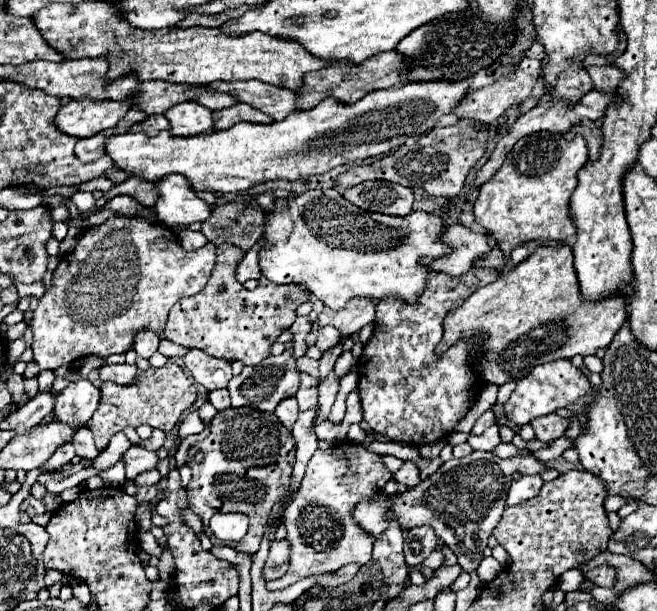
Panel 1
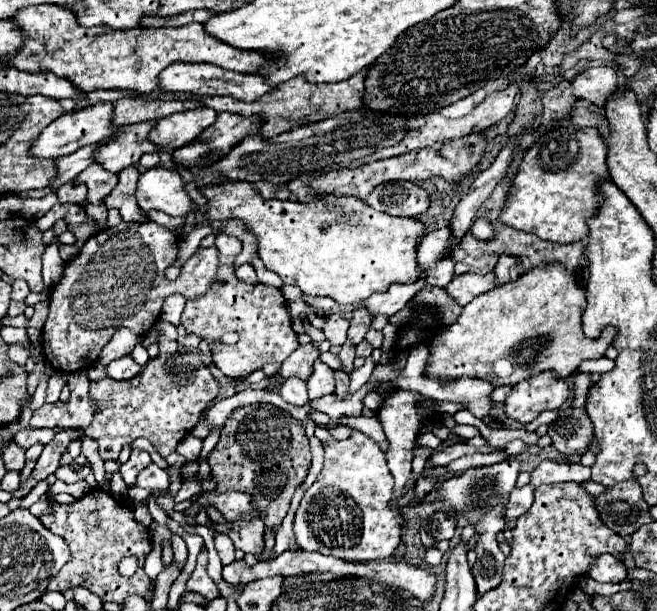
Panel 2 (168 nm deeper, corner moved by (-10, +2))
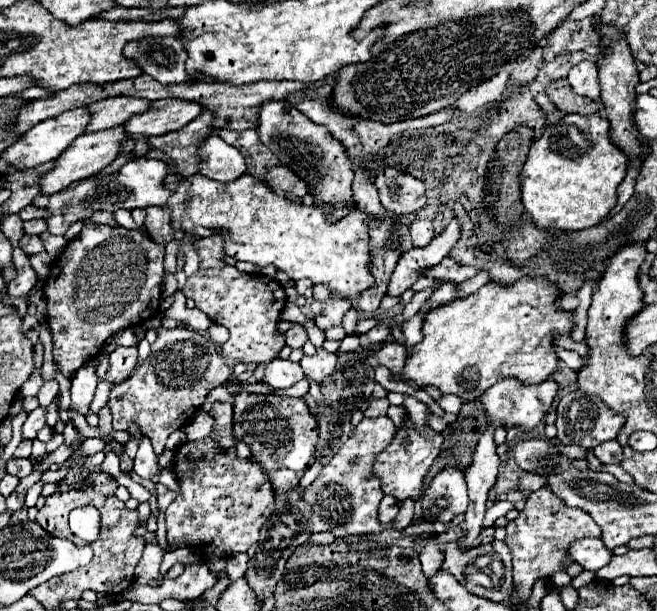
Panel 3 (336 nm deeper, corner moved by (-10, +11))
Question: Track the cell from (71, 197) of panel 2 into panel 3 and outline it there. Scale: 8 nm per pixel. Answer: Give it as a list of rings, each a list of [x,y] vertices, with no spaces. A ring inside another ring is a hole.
[[[114,126],[114,128],[108,128],[108,130],[100,130],[100,132],[92,132],[92,134],[82,134],[82,136],[78,136],[78,138],[60,154],[60,158],[58,158],[56,164],[54,164],[54,168],[52,168],[50,172],[46,172],[46,174],[38,180],[40,194],[52,196],[52,194],[68,188],[72,182],[80,182],[80,180],[84,180],[84,178],[88,178],[88,176],[94,176],[94,174],[98,174],[100,170],[104,170],[110,162],[116,160],[124,136],[126,136],[124,126]]]

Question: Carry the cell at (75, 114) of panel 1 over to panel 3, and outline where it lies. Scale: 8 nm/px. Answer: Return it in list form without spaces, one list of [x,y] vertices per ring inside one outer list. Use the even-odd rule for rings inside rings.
[[[74,108],[74,110],[68,110],[68,112],[64,112],[64,114],[56,116],[56,118],[38,122],[18,142],[14,142],[10,148],[6,148],[6,152],[2,154],[2,158],[8,160],[8,164],[14,166],[16,170],[38,168],[44,162],[56,160],[64,152],[64,148],[68,148],[72,144],[72,140],[78,138],[84,132],[88,120],[90,120],[90,112],[86,108]]]

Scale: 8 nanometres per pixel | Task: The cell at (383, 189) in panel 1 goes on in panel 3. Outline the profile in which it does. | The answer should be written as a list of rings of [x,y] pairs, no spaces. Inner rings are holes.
[[[394,168],[378,170],[376,186],[380,190],[382,206],[394,216],[412,214],[426,204],[424,184],[418,178],[410,174],[402,174]]]

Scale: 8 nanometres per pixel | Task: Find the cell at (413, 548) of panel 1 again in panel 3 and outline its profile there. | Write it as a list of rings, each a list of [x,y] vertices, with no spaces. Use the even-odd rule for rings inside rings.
[[[444,466],[428,484],[422,510],[428,522],[450,522],[468,508],[466,480],[460,466]]]

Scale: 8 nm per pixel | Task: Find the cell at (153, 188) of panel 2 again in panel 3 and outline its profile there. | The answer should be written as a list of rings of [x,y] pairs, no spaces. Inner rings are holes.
[[[136,158],[128,160],[116,174],[96,174],[92,178],[86,178],[78,182],[76,186],[70,186],[58,194],[50,196],[48,202],[48,216],[44,218],[48,232],[56,236],[64,236],[70,224],[88,220],[94,212],[106,210],[116,212],[118,208],[134,210],[134,208],[150,208],[150,206],[164,206],[170,198],[170,190],[162,186],[162,180],[166,176],[168,168],[162,160],[154,158]]]

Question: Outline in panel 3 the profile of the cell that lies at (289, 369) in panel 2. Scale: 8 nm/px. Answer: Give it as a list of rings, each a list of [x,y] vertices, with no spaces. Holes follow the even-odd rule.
[[[292,324],[290,330],[288,330],[284,336],[286,336],[286,344],[288,344],[290,348],[302,348],[304,342],[308,340],[306,330],[304,330],[302,324]]]

